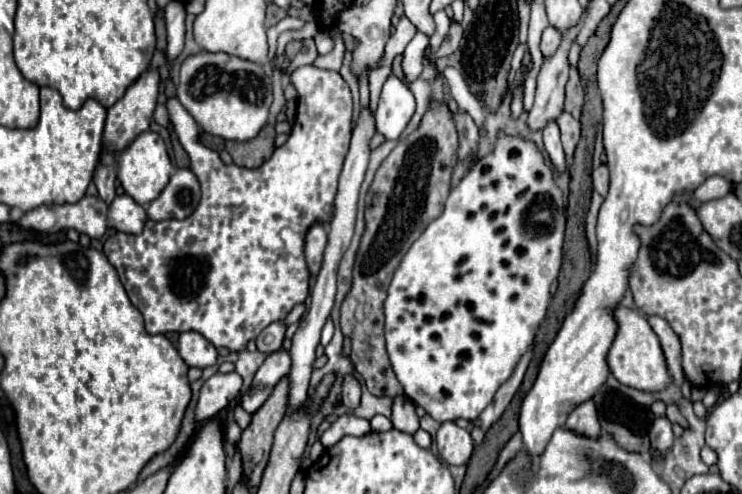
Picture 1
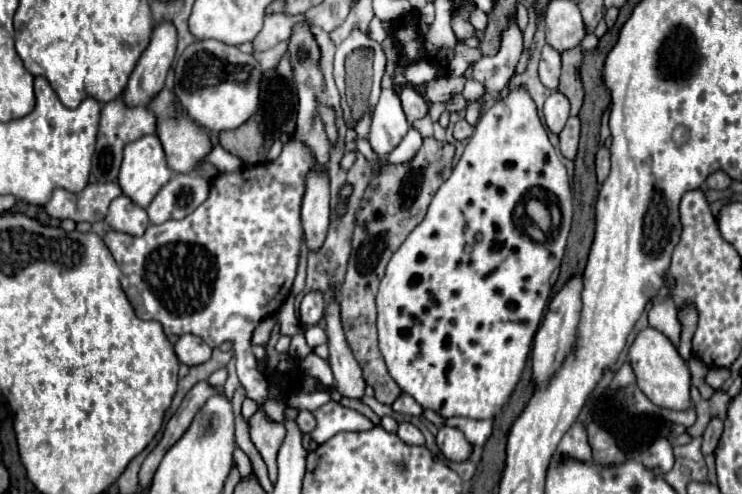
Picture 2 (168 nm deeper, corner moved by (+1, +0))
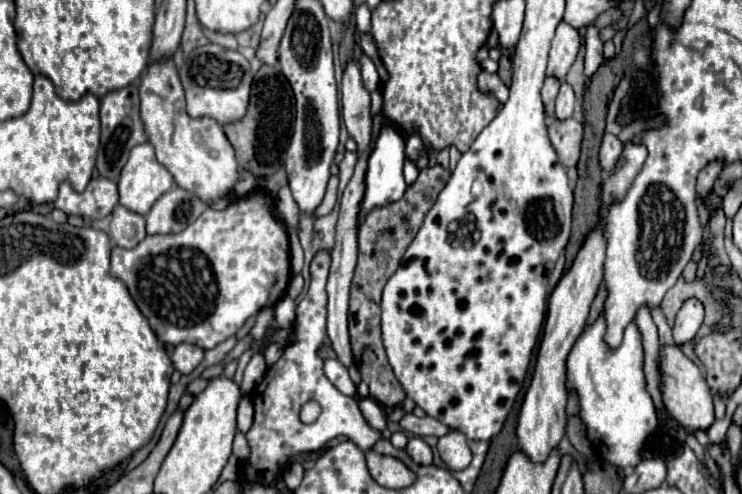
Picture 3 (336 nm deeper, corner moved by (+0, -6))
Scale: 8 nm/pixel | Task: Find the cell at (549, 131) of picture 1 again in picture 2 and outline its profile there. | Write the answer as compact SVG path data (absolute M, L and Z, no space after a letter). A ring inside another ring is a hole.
M554 91L546 103L544 103L544 121L546 121L546 127L552 131L552 133L560 133L562 127L566 125L566 119L570 115L570 105L568 105L568 99Z

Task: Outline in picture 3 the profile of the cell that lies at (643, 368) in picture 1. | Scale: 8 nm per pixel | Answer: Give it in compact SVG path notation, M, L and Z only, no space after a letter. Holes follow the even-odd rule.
M663 347L661 349L661 369L663 369L663 403L673 419L677 419L683 427L691 431L709 429L715 423L713 417L713 395L705 383L701 369L683 355L679 347Z

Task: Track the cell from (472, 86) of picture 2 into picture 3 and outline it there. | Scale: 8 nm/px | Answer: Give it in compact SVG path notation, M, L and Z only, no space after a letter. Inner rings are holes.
M483 70L481 71L481 75L479 75L479 90L484 93L491 93L501 105L509 97L509 88L501 81L499 76Z

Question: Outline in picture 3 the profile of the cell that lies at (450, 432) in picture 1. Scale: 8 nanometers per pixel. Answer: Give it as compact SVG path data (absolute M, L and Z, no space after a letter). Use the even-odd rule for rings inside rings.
M449 431L447 435L439 437L437 451L451 471L461 471L471 463L471 449L461 431Z

